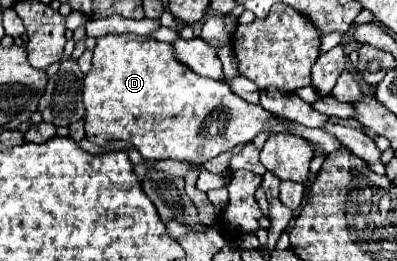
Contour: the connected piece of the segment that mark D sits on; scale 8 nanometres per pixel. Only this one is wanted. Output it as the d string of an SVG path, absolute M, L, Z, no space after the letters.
M131 33L103 35L93 49L93 67L83 81L83 105L85 105L85 137L103 147L107 141L129 141L143 159L175 159L187 163L205 163L237 145L253 141L259 133L293 133L287 123L275 123L273 113L261 105L245 103L237 97L225 81L215 81L193 73L173 59L173 47L169 43L153 41Z

